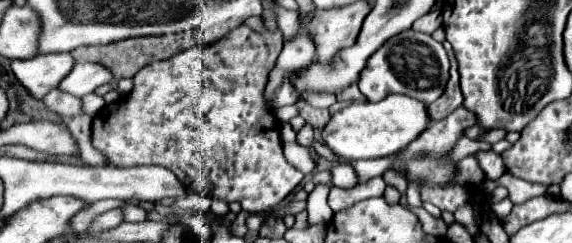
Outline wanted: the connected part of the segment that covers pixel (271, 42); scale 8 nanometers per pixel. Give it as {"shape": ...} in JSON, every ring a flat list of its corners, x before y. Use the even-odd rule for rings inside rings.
{"shape":[[239,26,235,30,231,30,227,36,223,36,221,40,213,42,213,44,205,44,205,46,193,46,189,50,183,50,179,54,175,54,173,58,169,60,161,60,161,62,153,62,145,68,141,68,135,76,133,76,133,92,129,92,125,96,125,100,119,100,119,102,113,102,113,104,107,104,92,122,92,144,93,148,97,148,102,152,109,166,116,166,120,168,128,168,135,166,145,166,145,164,155,164,155,166,163,166,163,168,169,168,189,190,195,190,199,192,201,196,209,196,209,198,223,198,225,202,241,202,243,210,249,212,249,214,263,214,263,212,269,212,273,210,277,204,281,204,303,180,303,174,291,166,287,160,285,160,285,154,283,154,283,146,281,146,281,138,279,138,279,132,281,132,281,126,275,118,275,114,269,110,269,106,263,102,263,86,267,82,267,76,271,72,271,68,275,66,275,60,279,56,283,48,283,34,281,30,263,30,263,32,255,32,247,26]]}

